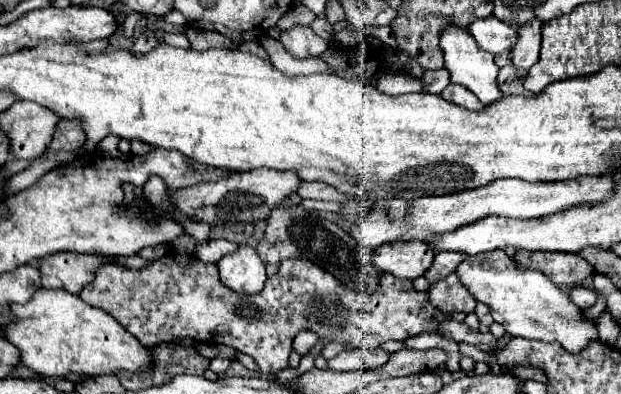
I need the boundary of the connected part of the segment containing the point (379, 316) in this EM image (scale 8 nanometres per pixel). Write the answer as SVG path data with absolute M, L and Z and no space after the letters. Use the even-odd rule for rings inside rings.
M165 254L161 260L149 262L141 270L129 270L119 264L105 264L95 274L95 280L87 284L79 294L87 304L107 310L113 314L145 348L153 348L159 342L171 342L177 338L191 338L205 344L225 344L243 354L255 358L261 374L277 374L289 368L291 342L297 332L309 328L319 336L333 336L337 342L353 348L377 348L387 340L405 340L423 332L435 332L433 320L449 318L431 306L427 292L417 292L411 280L399 280L397 276L383 274L381 288L369 296L357 290L345 288L335 276L321 270L307 260L283 260L279 272L267 278L265 288L257 296L239 296L231 292L221 280L215 264L205 264L193 254Z

